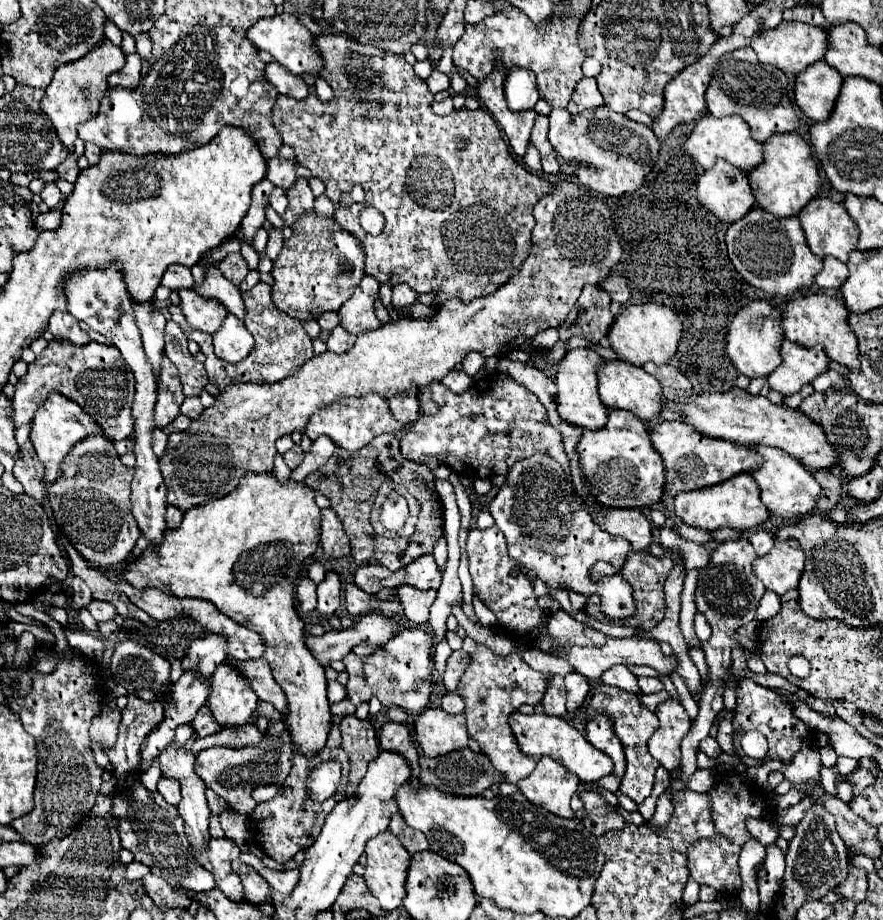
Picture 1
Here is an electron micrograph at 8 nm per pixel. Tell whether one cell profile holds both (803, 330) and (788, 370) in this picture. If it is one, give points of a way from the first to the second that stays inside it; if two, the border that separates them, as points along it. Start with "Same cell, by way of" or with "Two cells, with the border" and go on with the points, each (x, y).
Two cells, with the border (785, 339), (789, 340), (790, 342), (802, 345), (803, 347), (809, 349), (822, 347), (822, 350), (826, 353), (826, 356), (828, 356), (829, 359)

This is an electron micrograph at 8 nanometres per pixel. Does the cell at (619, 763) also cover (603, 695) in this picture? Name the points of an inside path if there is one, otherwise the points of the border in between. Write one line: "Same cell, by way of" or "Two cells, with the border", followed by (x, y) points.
Two cells, with the border (585, 725), (599, 715), (607, 716), (612, 721), (614, 734), (618, 736), (622, 743), (627, 762), (625, 776), (621, 780)

